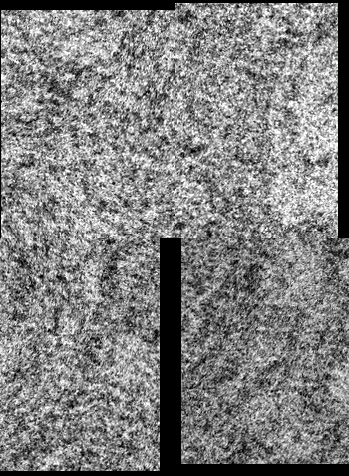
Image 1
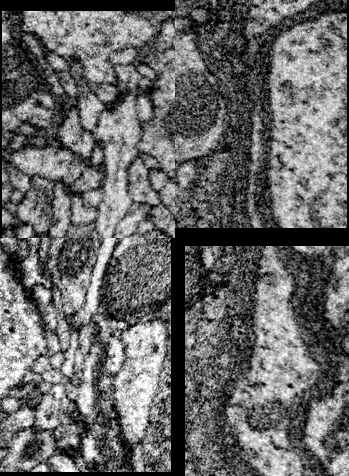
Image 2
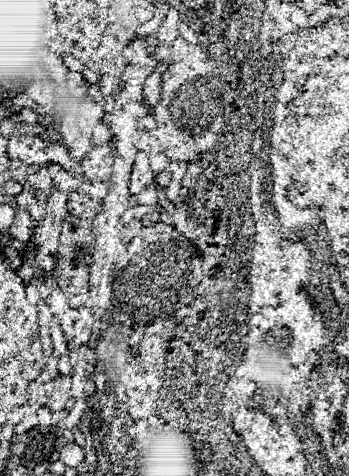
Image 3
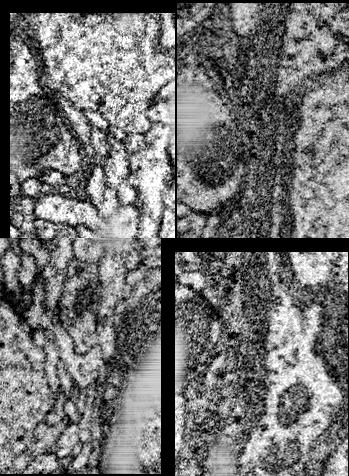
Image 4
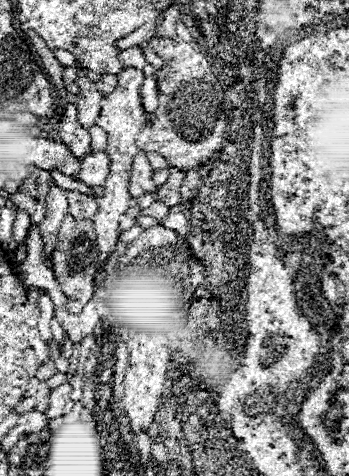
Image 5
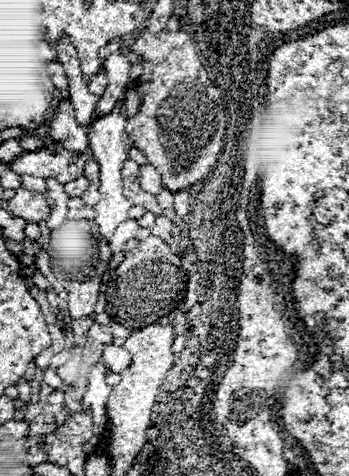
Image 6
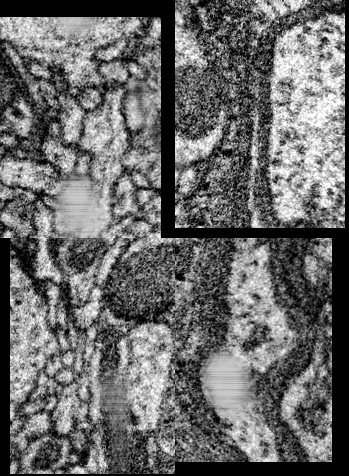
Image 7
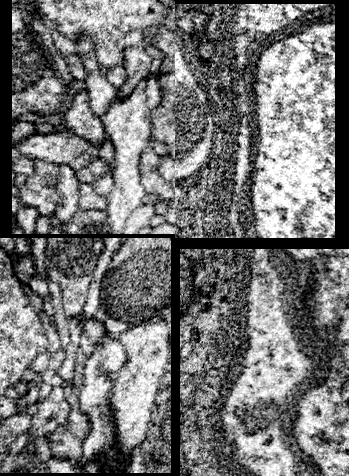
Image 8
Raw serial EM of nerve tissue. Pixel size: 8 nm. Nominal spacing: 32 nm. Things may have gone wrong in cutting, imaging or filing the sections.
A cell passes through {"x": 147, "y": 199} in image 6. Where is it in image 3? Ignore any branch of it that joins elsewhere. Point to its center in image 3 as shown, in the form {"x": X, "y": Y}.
{"x": 142, "y": 177}

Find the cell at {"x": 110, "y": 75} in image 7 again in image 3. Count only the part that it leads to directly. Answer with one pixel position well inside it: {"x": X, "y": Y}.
{"x": 137, "y": 53}

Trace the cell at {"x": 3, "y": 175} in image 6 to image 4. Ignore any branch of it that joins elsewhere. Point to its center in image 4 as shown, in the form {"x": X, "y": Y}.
{"x": 44, "y": 230}

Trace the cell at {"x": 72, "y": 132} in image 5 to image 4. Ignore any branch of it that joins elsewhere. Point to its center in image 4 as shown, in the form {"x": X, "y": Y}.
{"x": 103, "y": 199}

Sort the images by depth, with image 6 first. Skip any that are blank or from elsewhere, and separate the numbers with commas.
6, 8, 2, 7, 5, 4, 3, 1

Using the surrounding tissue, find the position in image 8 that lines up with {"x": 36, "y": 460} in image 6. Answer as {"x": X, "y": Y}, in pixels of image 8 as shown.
{"x": 36, "y": 457}

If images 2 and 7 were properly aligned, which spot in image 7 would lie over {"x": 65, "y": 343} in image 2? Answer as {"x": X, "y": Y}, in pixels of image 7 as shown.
{"x": 75, "y": 339}

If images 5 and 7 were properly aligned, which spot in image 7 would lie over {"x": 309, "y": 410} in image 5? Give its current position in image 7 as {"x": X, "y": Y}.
{"x": 292, "y": 400}

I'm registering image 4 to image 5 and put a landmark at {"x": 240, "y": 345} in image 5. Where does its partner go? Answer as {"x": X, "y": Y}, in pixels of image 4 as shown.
{"x": 259, "y": 403}

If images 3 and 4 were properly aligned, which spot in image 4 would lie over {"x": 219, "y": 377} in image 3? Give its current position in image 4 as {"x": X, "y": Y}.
{"x": 238, "y": 435}

